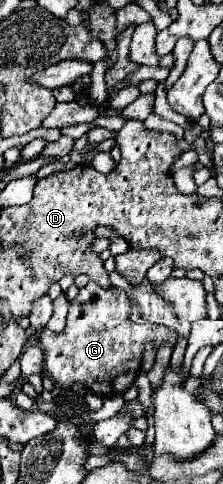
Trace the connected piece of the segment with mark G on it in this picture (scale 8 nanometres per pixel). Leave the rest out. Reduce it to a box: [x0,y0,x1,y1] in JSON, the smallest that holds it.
[39,282,177,396]

